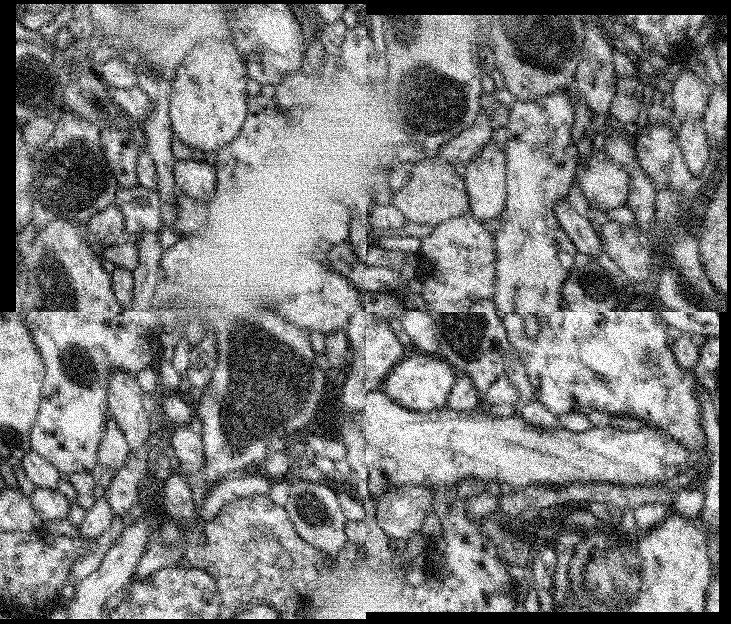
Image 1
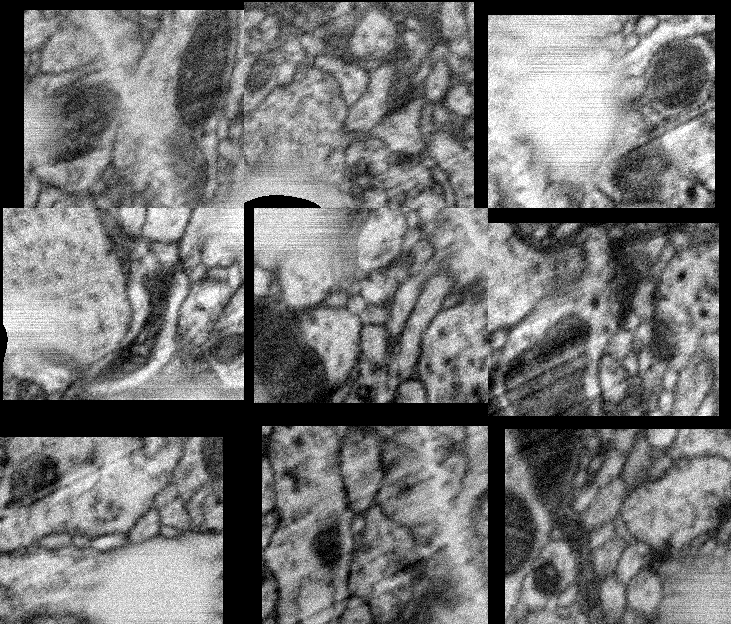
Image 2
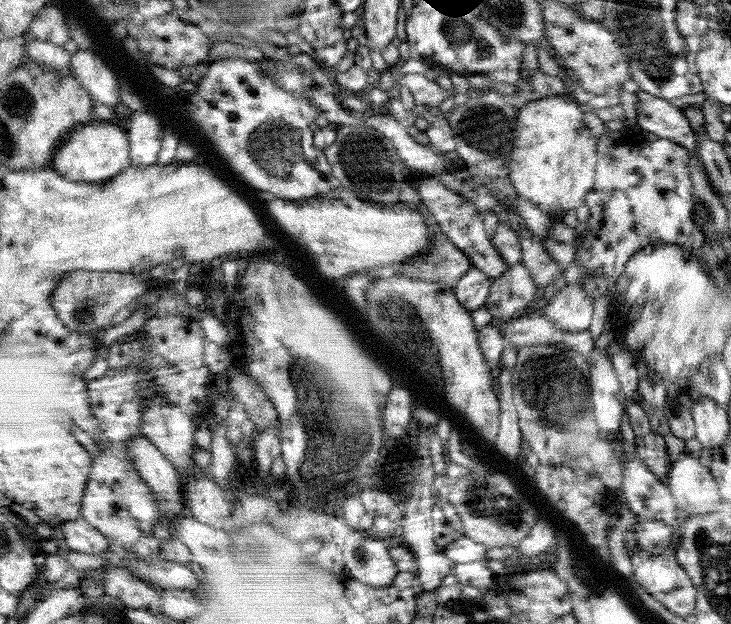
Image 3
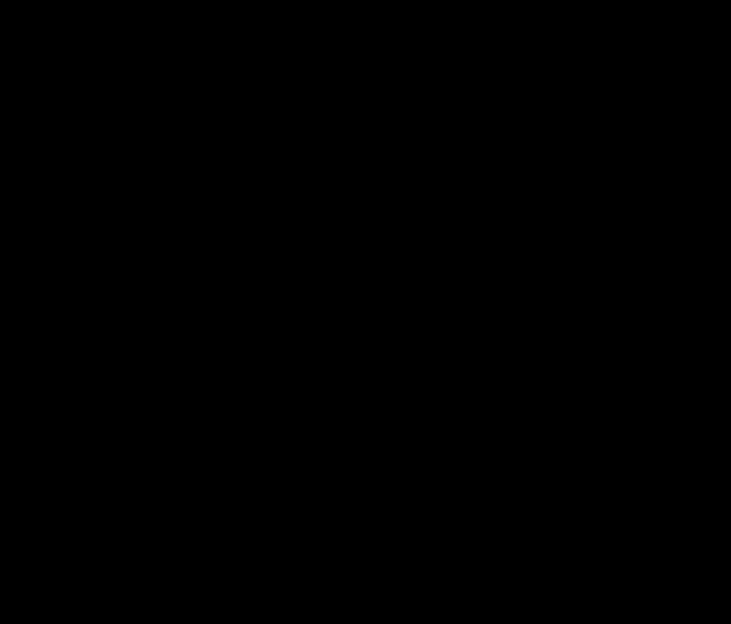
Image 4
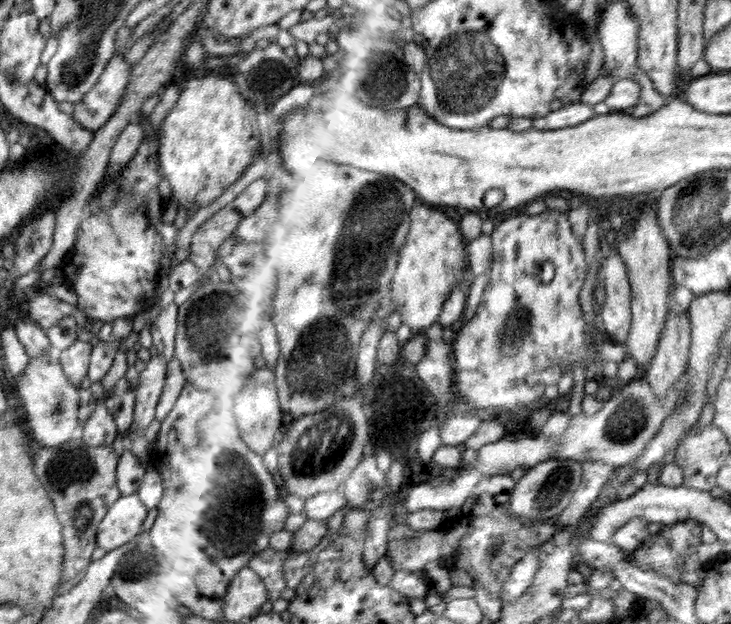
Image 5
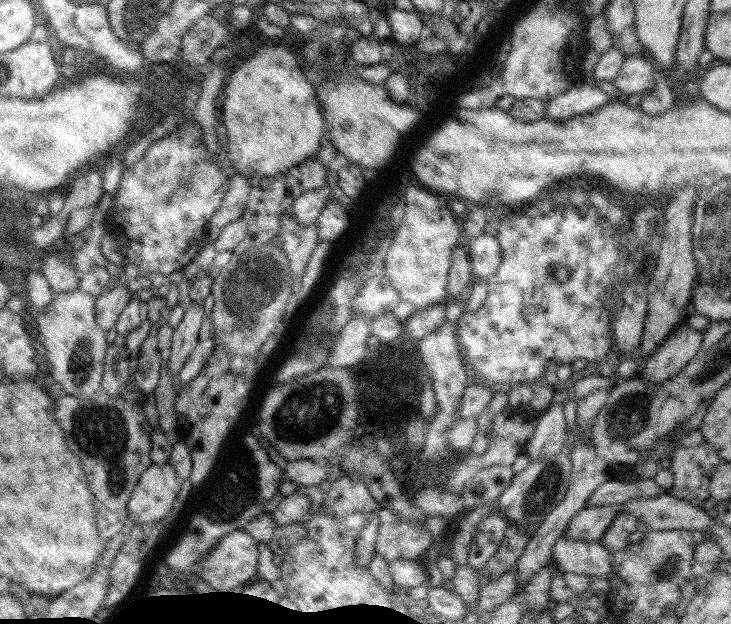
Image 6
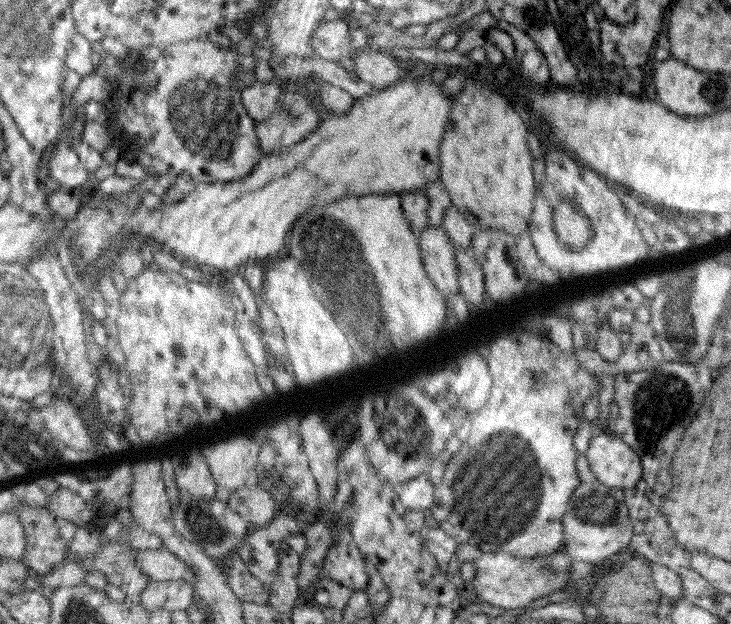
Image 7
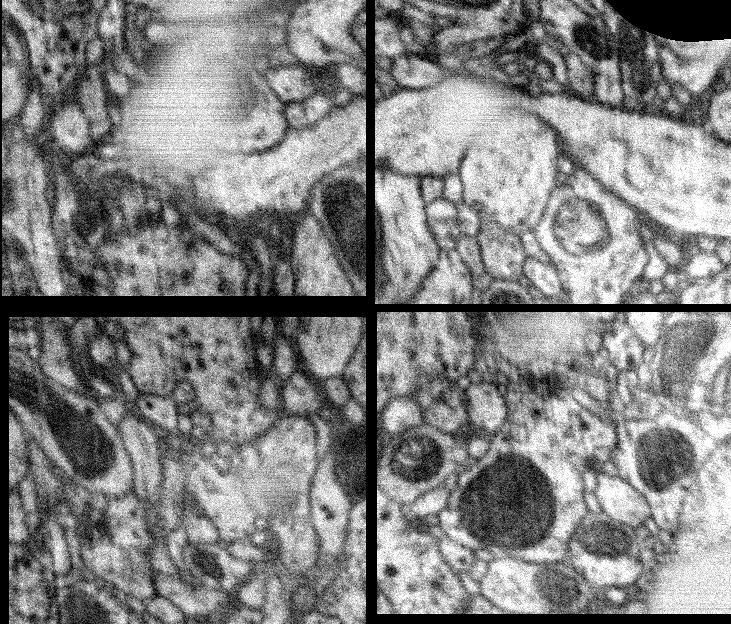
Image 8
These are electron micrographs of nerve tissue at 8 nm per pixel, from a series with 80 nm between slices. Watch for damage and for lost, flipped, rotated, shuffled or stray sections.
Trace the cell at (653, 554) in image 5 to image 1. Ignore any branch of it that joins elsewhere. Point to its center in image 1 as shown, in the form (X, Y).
(51, 506)

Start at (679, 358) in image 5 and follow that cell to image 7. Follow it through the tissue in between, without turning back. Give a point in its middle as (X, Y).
(62, 420)

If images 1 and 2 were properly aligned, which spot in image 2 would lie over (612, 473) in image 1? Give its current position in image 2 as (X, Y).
(64, 593)

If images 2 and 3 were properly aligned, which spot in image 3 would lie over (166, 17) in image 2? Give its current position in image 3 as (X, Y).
(454, 319)

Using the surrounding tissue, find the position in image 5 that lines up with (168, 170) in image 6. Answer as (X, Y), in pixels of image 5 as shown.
(114, 224)

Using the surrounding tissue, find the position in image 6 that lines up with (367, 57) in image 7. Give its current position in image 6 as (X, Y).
(371, 42)

